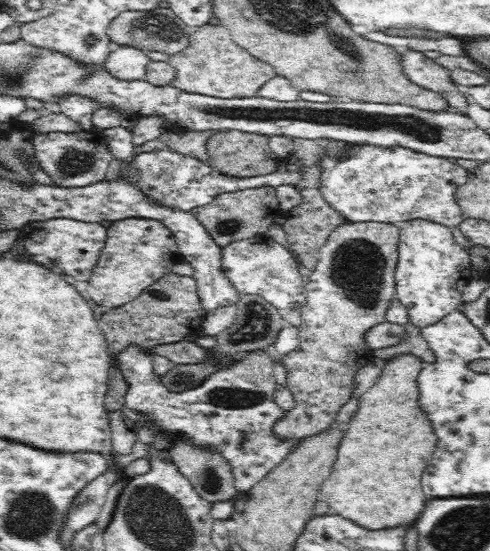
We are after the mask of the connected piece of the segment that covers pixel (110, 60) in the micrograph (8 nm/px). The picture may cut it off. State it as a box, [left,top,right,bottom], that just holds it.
[104,45,149,81]

